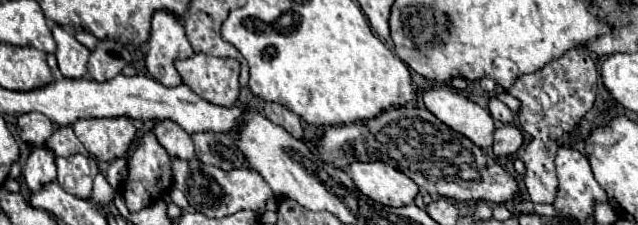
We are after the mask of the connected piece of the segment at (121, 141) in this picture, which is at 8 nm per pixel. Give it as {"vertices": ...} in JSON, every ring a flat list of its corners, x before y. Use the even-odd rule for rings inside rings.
{"vertices":[[92,118,72,124,74,134,98,162,126,158,136,128,130,118]]}

